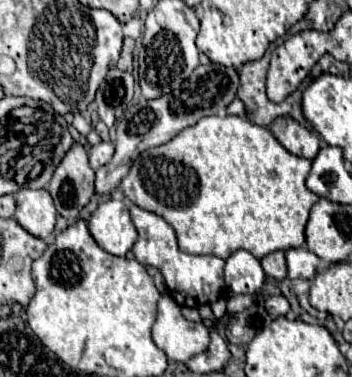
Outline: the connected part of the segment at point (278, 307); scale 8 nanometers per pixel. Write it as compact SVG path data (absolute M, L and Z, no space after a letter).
M268 296L264 306L270 316L286 316L290 312L290 304L284 296Z

